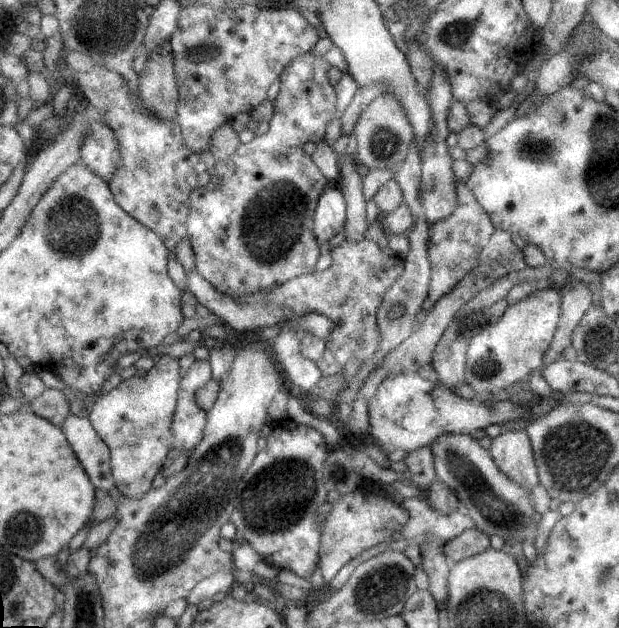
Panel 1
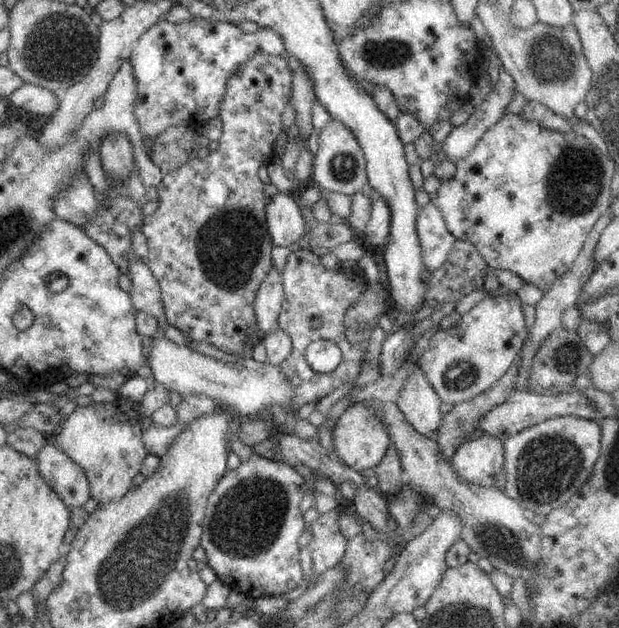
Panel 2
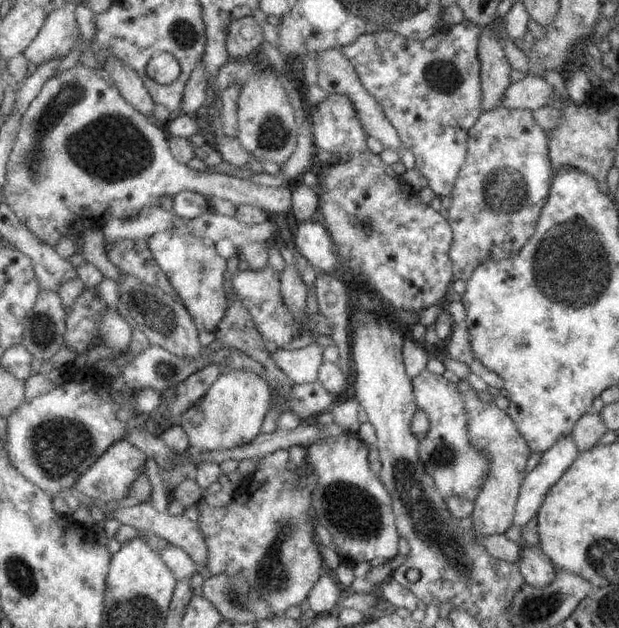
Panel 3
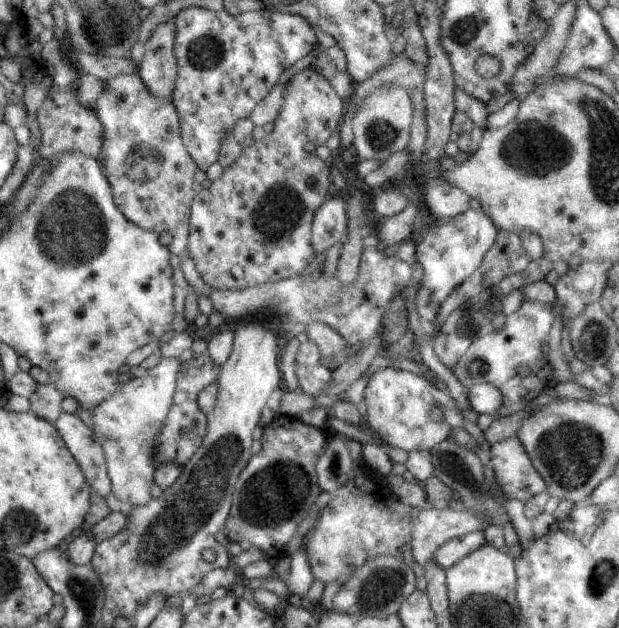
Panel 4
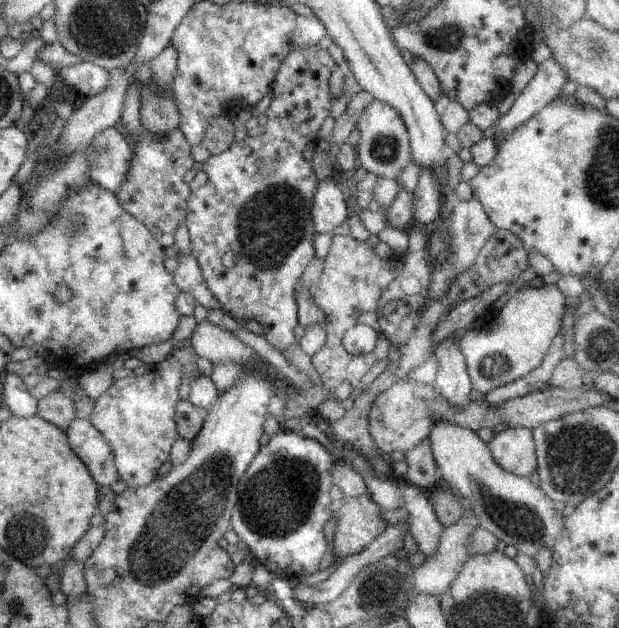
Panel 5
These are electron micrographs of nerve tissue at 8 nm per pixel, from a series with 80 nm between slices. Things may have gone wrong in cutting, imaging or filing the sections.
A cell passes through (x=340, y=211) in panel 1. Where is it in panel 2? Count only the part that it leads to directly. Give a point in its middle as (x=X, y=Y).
(x=285, y=221)

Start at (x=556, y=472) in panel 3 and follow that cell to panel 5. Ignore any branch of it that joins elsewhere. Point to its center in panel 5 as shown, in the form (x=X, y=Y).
(x=89, y=446)

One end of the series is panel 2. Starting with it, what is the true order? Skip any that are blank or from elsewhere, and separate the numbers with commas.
2, 5, 1, 4, 3

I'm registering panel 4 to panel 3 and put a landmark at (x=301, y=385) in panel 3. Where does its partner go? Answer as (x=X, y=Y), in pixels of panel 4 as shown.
(x=330, y=373)

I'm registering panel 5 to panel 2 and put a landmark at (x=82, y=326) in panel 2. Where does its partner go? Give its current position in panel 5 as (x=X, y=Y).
(x=120, y=302)

